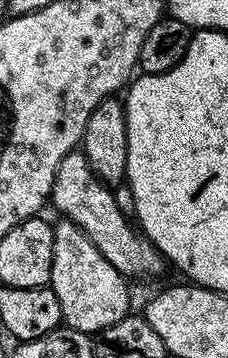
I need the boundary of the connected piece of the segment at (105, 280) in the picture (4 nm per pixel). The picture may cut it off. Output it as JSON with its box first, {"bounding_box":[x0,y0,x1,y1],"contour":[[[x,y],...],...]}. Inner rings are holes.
{"bounding_box":[49,220,132,336],"contour":[[[59,220],[54,227],[53,268],[49,285],[61,304],[63,322],[68,330],[97,336],[132,313],[131,294],[127,291],[128,279],[117,272],[117,268],[113,268],[113,264],[109,264],[101,252],[97,252],[97,244],[93,244],[93,240],[89,240],[89,236],[85,236],[77,224]]]}

